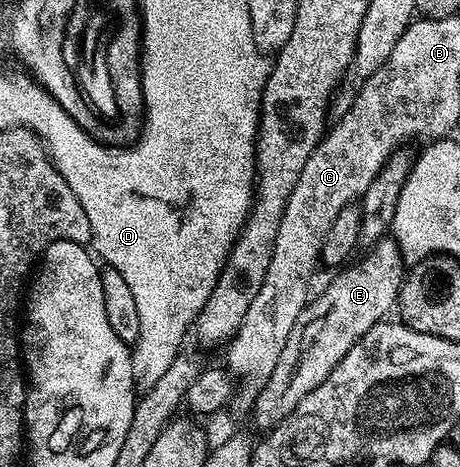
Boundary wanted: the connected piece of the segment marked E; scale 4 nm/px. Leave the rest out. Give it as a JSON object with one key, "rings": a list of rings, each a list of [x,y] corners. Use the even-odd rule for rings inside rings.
{"rings":[[[380,239],[371,248],[360,265],[343,268],[326,287],[324,293],[331,301],[330,311],[316,335],[314,345],[306,348],[288,383],[291,400],[297,401],[322,385],[336,364],[379,321],[395,310],[398,293],[406,275],[404,258],[397,242]]]}

